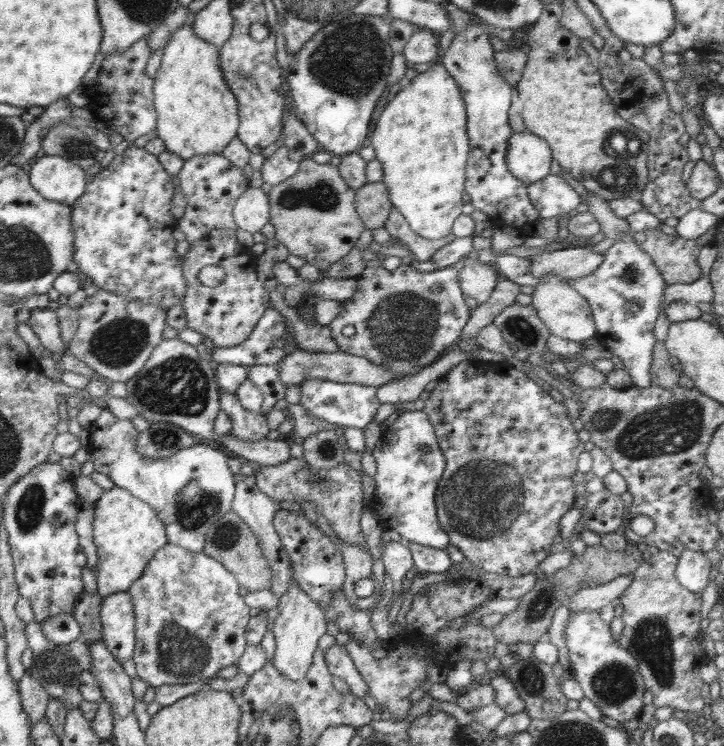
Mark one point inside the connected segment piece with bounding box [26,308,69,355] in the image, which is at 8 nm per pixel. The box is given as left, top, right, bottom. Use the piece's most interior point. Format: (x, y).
(44, 322)

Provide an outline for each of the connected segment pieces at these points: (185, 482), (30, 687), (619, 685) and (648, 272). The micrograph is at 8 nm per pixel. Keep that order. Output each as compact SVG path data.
M104 408L85 433L85 448L91 454L95 472L110 477L115 487L124 488L135 498L146 502L164 522L169 544L176 544L192 552L203 553L206 532L231 511L235 498L233 473L227 464L228 455L226 452L213 449L198 441L192 448L182 448L170 458L148 459L136 449L138 433L131 420L117 418L108 408Z
M24 675L18 681L18 689L20 689L19 693L22 707L28 713L28 721L30 721L30 725L34 726L36 721L40 721L45 716L51 696L38 683L38 680L32 678L30 675Z
M598 612L571 613L564 626L564 639L568 645L568 659L572 661L572 677L580 684L584 696L594 702L604 716L614 718L621 724L639 717L644 706L642 697L647 688L638 662L612 637L609 624L601 620Z
M622 234L603 254L603 264L592 273L578 279L564 279L590 305L597 330L596 340L624 363L633 386L648 388L651 384L652 348L656 344L653 332L658 320L664 288L668 284L648 253L633 240L633 234Z

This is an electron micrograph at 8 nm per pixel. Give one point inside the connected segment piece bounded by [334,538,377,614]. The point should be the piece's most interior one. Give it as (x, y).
(358, 562)

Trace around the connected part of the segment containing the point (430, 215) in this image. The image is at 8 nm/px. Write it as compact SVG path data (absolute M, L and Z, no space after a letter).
M439 60L432 67L418 75L410 82L404 81L400 91L393 96L394 100L384 108L376 130L372 132L370 145L374 147L376 159L384 169L384 184L392 206L403 214L410 228L428 240L440 240L450 236L454 220L462 214L462 194L470 139L468 139L466 103L458 83L448 74L448 70Z

